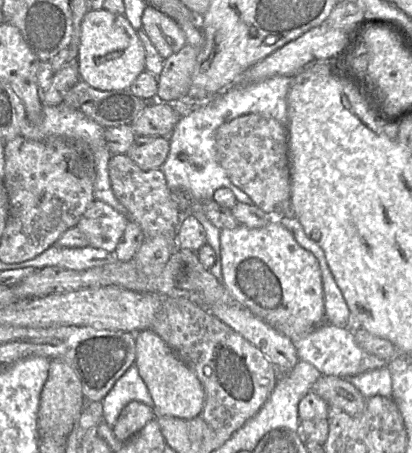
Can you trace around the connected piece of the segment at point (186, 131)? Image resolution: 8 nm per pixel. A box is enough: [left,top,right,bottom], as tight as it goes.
[160,76,293,281]

